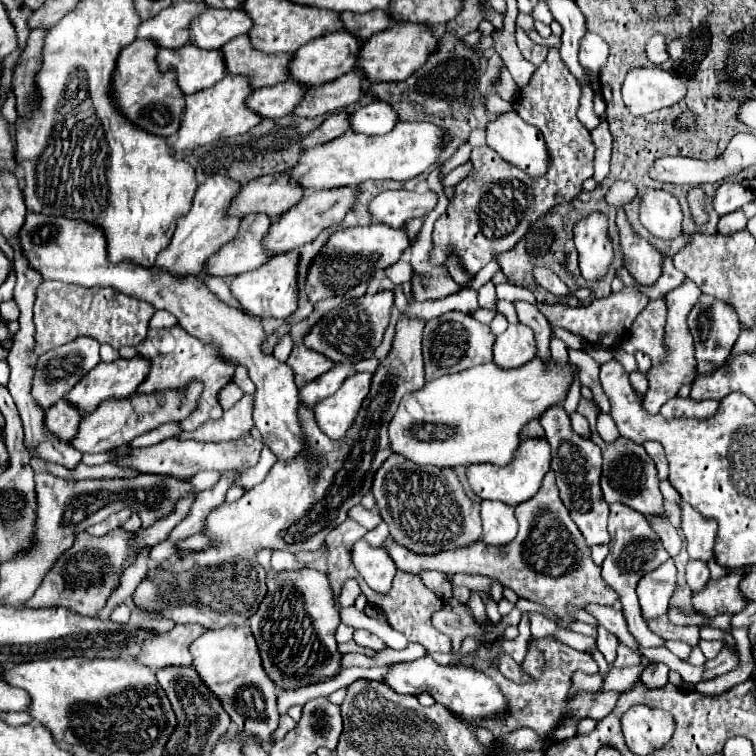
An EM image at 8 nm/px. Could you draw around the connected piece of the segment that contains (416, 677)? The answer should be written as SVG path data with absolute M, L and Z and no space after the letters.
M423 656L413 662L401 662L393 664L385 682L399 694L423 694L429 692L435 702L445 704L449 710L453 710L457 716L463 720L489 720L489 718L499 718L507 712L507 700L501 692L501 688L483 672L473 666L439 666L433 658Z

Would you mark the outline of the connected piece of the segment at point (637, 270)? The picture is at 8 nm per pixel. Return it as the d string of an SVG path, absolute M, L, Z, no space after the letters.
M623 210L617 212L617 228L619 228L619 244L621 244L621 254L623 254L623 264L631 272L631 276L641 282L649 284L655 282L657 276L661 276L663 270L663 252L653 248L649 240L639 236Z

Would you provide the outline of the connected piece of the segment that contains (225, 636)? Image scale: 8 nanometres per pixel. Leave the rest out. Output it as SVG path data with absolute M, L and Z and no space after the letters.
M243 624L235 628L227 626L219 630L209 630L191 644L191 654L197 674L209 686L209 690L221 698L223 708L229 712L231 720L241 730L253 732L263 742L269 742L269 736L279 722L277 688L273 680L265 676L251 628Z

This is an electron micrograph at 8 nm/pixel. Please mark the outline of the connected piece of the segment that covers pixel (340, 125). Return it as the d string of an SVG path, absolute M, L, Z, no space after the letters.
M335 112L331 114L317 130L313 130L309 136L303 138L303 148L311 148L311 146L319 146L325 142L331 142L333 138L339 138L341 134L345 134L349 128L349 112Z

